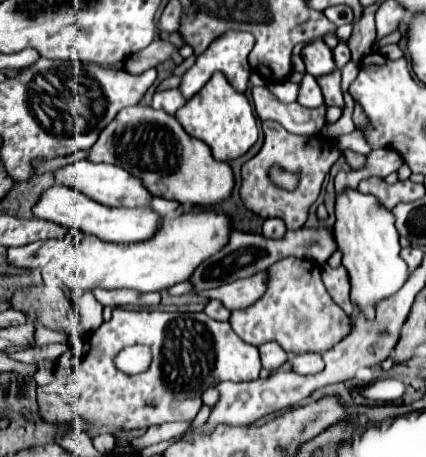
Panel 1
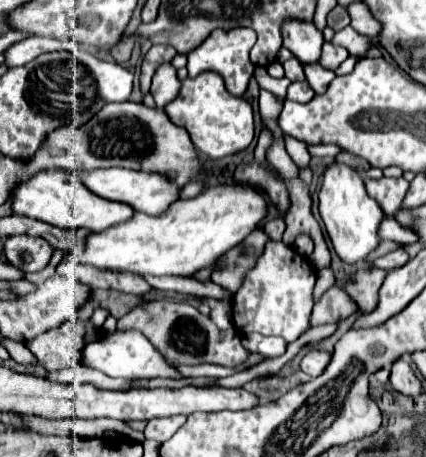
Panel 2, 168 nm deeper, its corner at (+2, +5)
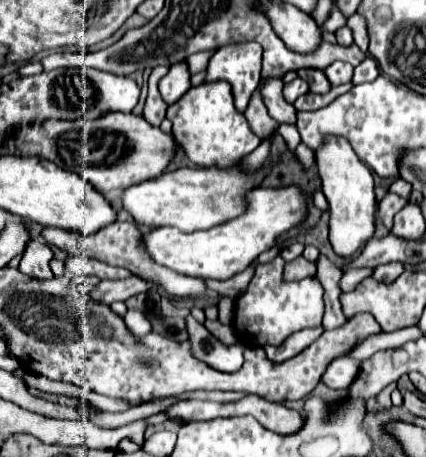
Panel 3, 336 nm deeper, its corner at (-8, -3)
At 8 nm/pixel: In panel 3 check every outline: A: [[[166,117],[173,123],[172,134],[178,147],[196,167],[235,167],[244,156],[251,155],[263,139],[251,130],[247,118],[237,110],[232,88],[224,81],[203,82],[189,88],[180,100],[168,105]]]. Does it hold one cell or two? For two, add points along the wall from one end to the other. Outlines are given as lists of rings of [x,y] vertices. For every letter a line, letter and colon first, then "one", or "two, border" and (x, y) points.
A: one

